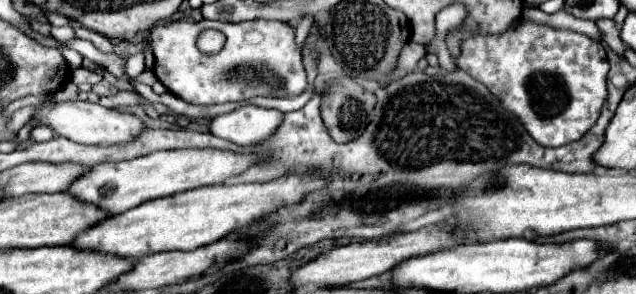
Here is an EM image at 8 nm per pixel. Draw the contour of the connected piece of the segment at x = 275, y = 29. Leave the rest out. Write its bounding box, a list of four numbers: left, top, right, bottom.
[150,19,306,105]

